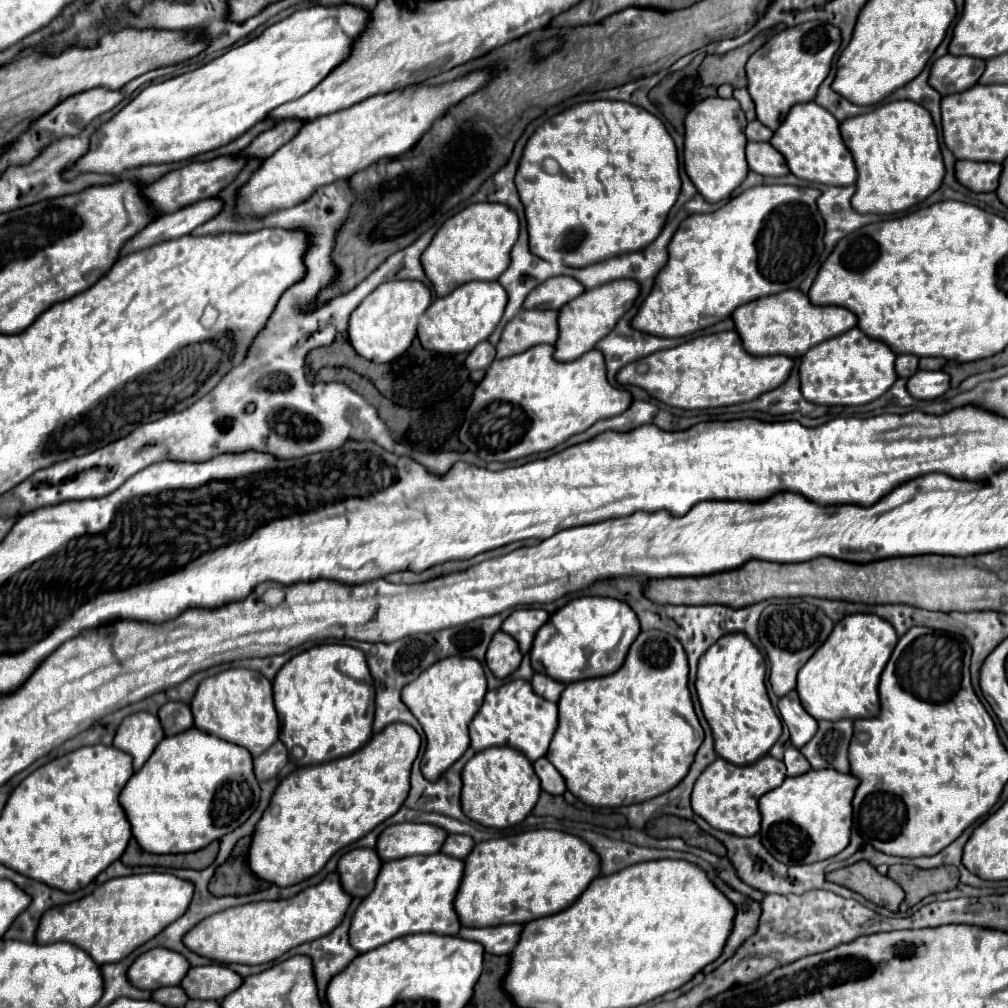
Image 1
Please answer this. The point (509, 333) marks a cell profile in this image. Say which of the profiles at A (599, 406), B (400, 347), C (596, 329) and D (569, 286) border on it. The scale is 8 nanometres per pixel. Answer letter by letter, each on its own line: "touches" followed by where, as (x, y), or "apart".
A: touches (524, 350)
B: apart
C: touches (557, 327)
D: touches (539, 308)

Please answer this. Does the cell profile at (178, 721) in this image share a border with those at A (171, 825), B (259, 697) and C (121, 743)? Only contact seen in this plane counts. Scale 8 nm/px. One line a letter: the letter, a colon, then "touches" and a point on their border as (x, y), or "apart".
A: touches (180, 732)
B: touches (192, 714)
C: touches (161, 726)

